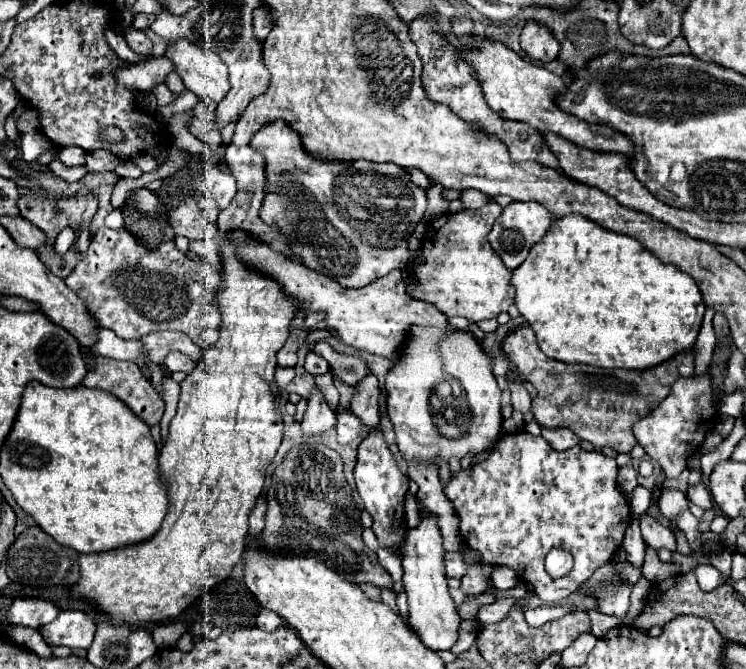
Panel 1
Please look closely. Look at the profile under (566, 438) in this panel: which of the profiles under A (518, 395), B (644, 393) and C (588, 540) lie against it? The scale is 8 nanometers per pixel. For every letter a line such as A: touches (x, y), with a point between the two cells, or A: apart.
A: apart
B: touches (567, 428)
C: touches (554, 448)

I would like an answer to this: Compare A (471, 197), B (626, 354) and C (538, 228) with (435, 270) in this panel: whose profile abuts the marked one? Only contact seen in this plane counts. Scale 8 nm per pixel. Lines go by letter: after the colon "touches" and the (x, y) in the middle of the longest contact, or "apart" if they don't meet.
A: touches (479, 207)
B: touches (512, 287)
C: touches (493, 247)

